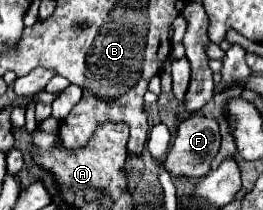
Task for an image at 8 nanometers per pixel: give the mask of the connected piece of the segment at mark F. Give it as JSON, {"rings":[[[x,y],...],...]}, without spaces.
{"rings":[[[195,113],[185,121],[181,121],[181,125],[177,127],[177,135],[169,145],[163,167],[175,177],[203,177],[211,171],[211,161],[219,153],[219,147],[221,147],[221,133],[217,121]]]}

